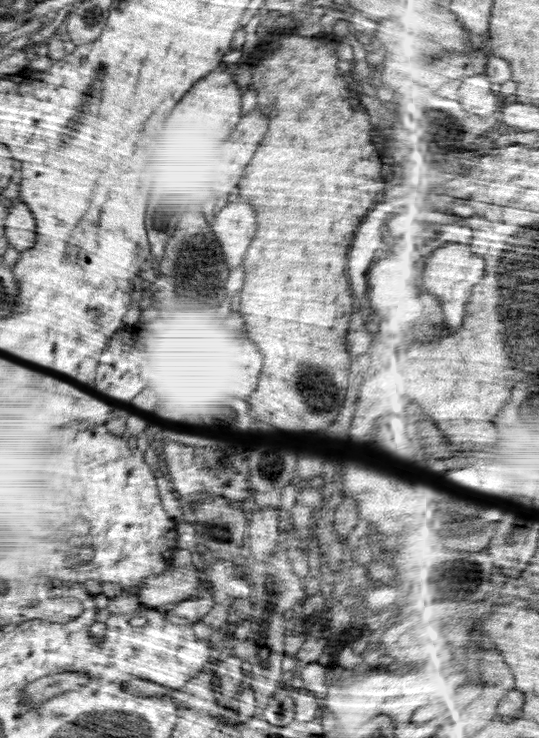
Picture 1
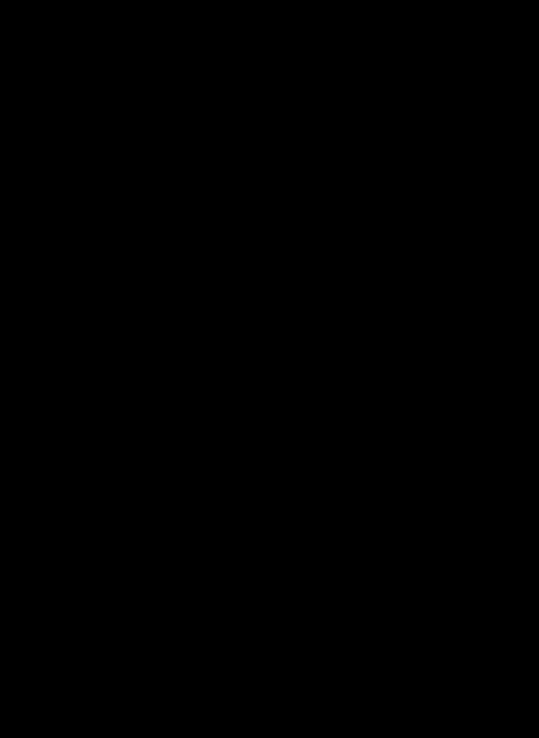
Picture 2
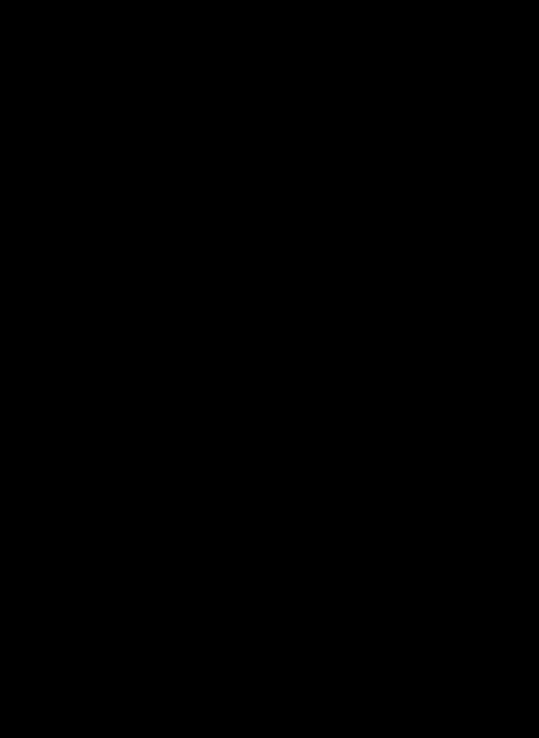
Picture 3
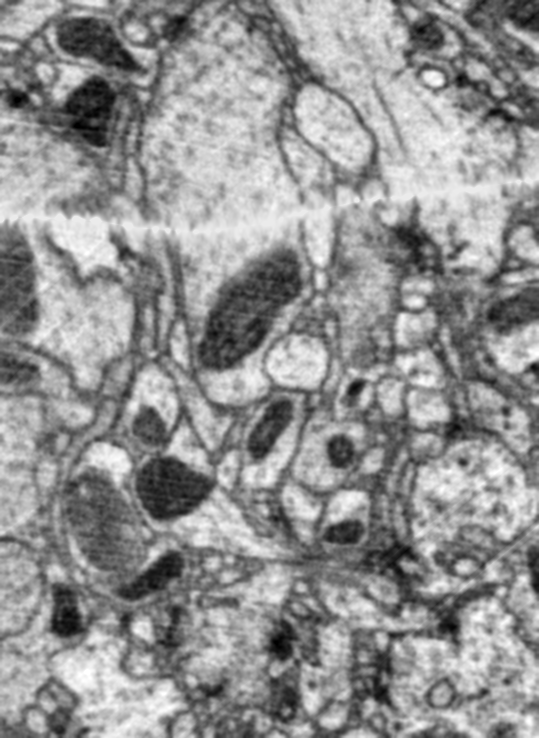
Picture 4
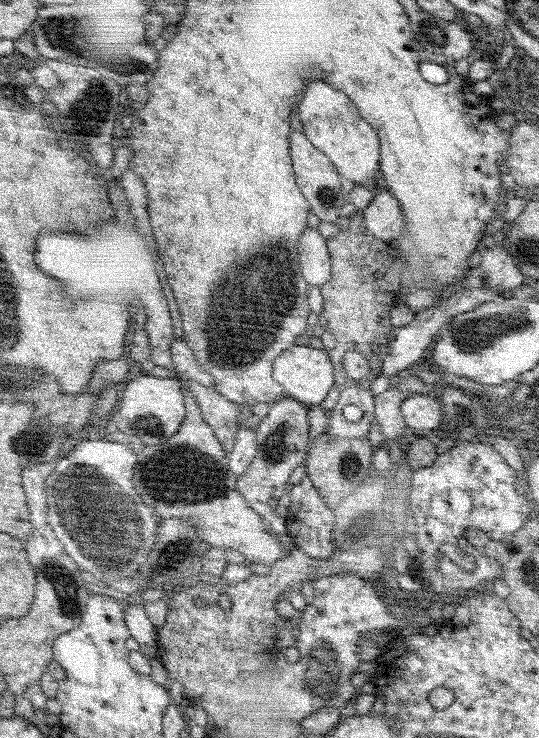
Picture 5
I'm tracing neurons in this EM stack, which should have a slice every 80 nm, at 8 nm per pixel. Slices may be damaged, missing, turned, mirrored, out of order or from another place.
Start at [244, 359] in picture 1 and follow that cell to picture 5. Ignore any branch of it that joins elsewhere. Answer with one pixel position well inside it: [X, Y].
[306, 373]

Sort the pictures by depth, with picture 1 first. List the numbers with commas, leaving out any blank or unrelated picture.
1, 4, 5

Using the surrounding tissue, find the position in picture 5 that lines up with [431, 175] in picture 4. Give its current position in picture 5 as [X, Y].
[429, 178]

